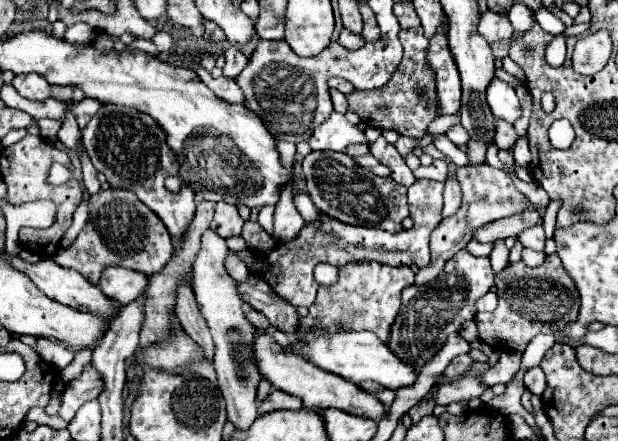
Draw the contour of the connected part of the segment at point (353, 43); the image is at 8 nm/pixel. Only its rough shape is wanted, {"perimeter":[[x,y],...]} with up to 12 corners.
{"perimeter":[[342,31],[338,43],[349,50],[364,45],[364,39]]}

